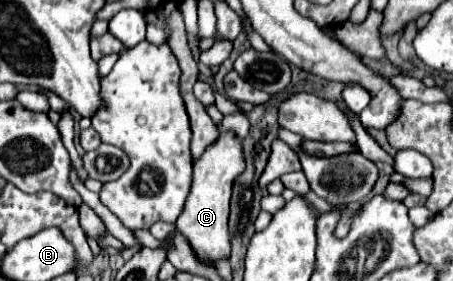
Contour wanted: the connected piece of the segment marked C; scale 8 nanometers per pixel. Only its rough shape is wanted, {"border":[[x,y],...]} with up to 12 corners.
{"border":[[223,132],[193,164],[177,218],[195,254],[229,256],[229,200],[243,144]]}

